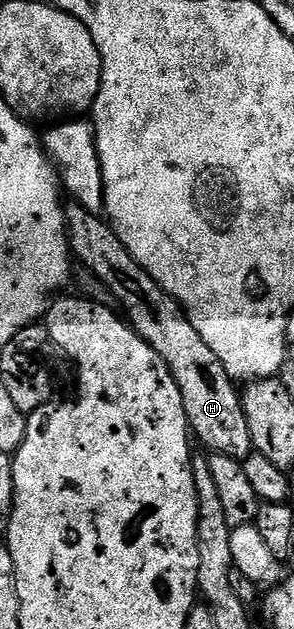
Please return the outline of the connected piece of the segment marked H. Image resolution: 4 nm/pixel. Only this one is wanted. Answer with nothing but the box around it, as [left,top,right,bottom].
[65,201,255,460]

